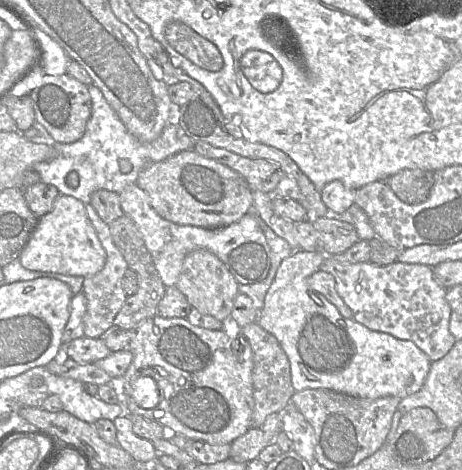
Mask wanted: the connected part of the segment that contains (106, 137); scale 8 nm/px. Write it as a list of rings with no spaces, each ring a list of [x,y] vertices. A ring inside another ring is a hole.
[[[89,85],[88,91],[91,97],[92,111],[84,135],[73,143],[54,142],[52,146],[57,152],[57,157],[32,166],[32,169],[40,174],[41,181],[54,185],[60,195],[71,196],[88,204],[92,193],[100,189],[119,194],[126,186],[136,183],[139,172],[148,164],[165,160],[180,151],[192,149],[194,145],[192,139],[184,133],[178,124],[172,123],[167,124],[155,140],[140,141],[128,131],[96,85]],[[121,160],[131,162],[131,171],[123,173],[120,170]],[[71,172],[76,172],[79,176],[79,184],[75,188],[66,183],[66,177]]]

